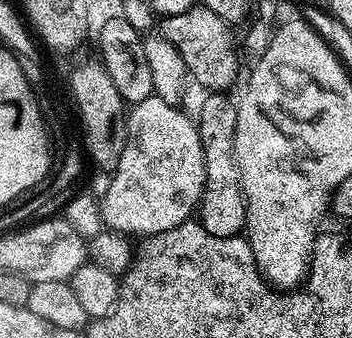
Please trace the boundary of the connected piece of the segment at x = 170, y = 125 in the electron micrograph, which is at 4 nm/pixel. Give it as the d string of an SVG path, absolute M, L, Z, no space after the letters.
M158 95L137 102L129 109L124 153L111 173L111 180L100 200L102 214L109 229L130 236L153 236L189 221L195 213L206 183L203 142L199 136L197 123L180 109L182 108L175 103L168 102Z

